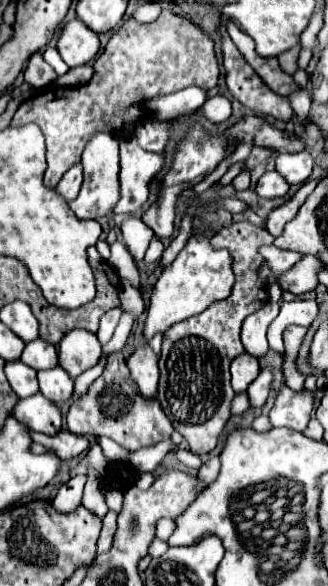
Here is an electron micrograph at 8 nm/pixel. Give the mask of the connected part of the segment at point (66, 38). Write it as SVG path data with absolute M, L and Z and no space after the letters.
M72 19L62 29L56 49L68 67L78 67L90 63L96 57L100 43L92 29L88 29L80 19Z

